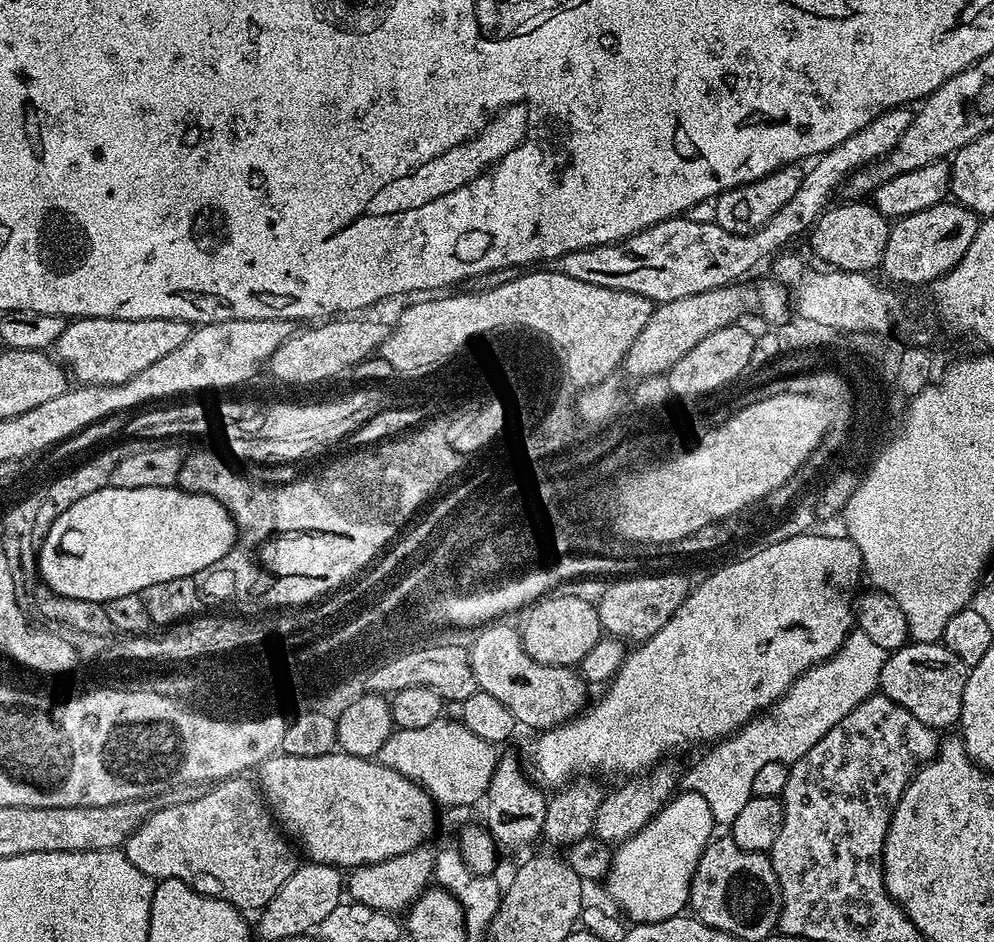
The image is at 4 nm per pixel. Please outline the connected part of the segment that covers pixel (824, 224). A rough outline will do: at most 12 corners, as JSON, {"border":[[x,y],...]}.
{"border":[[870,202],[825,208],[813,254],[837,272],[879,269],[889,217]]}

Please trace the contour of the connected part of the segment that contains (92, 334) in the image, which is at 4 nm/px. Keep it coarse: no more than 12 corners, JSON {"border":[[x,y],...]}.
{"border":[[76,318],[54,352],[80,384],[121,384],[178,350],[178,318]]}

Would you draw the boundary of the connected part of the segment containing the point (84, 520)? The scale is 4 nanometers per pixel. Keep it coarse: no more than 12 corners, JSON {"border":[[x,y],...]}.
{"border":[[179,486],[71,504],[38,576],[105,601],[195,577],[237,547],[231,513]]}

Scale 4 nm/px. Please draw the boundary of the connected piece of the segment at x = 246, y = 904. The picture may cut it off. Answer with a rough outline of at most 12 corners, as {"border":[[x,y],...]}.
{"border":[[243,775],[157,807],[124,856],[263,910],[293,845]]}

